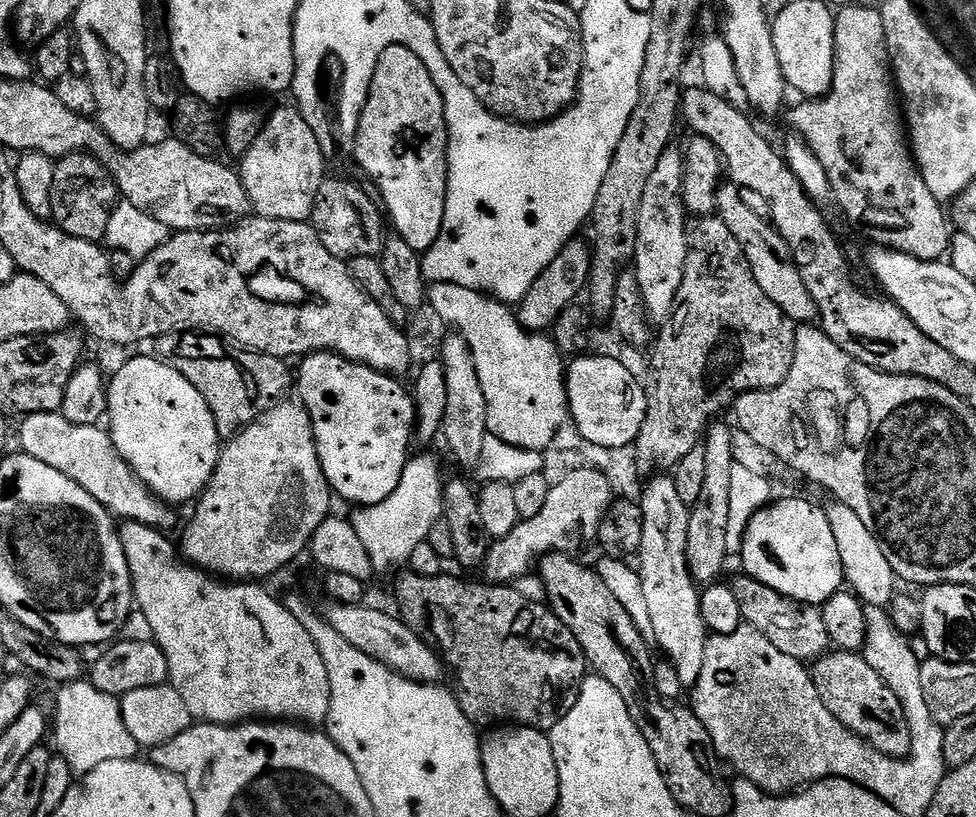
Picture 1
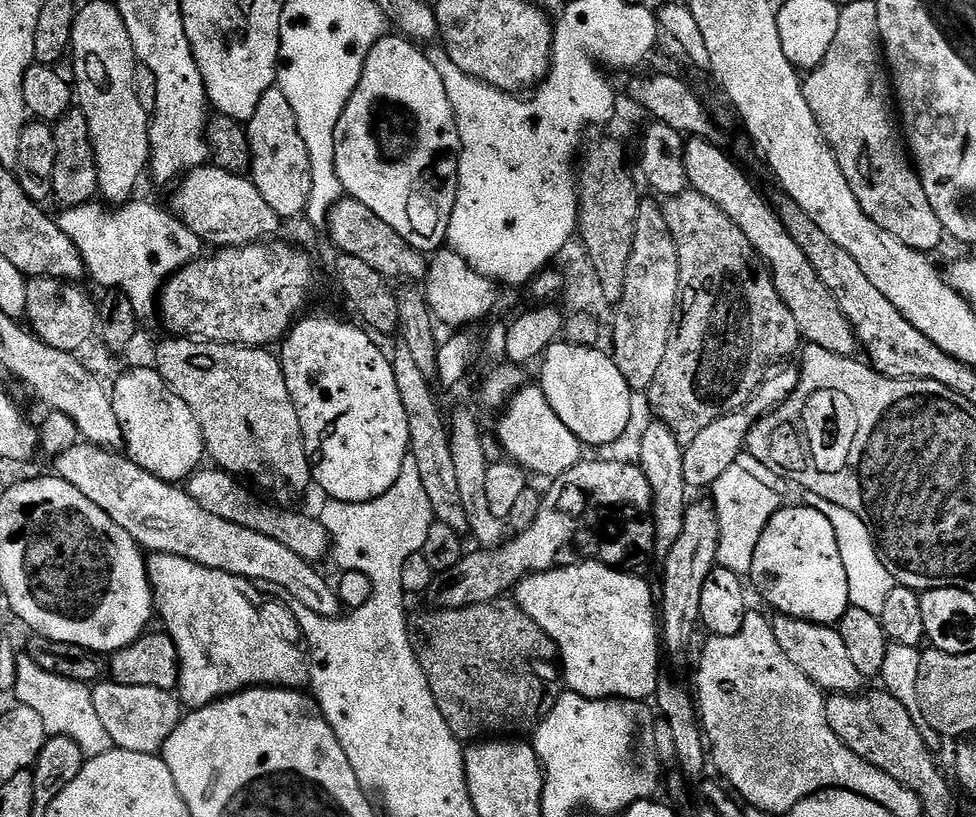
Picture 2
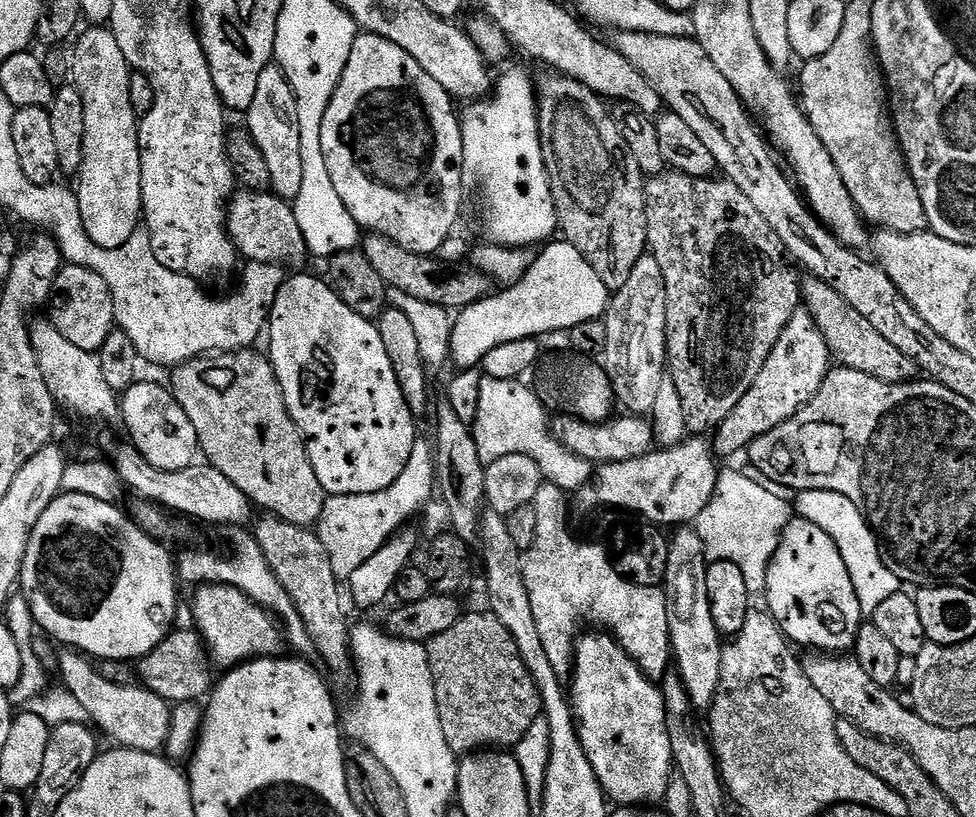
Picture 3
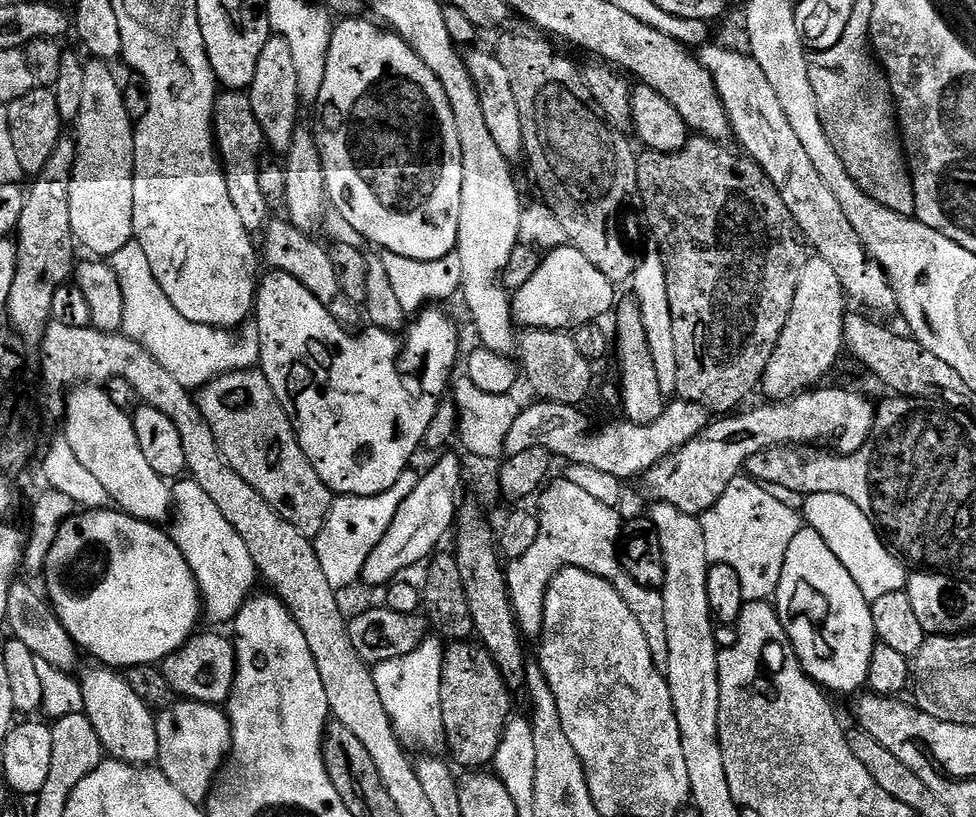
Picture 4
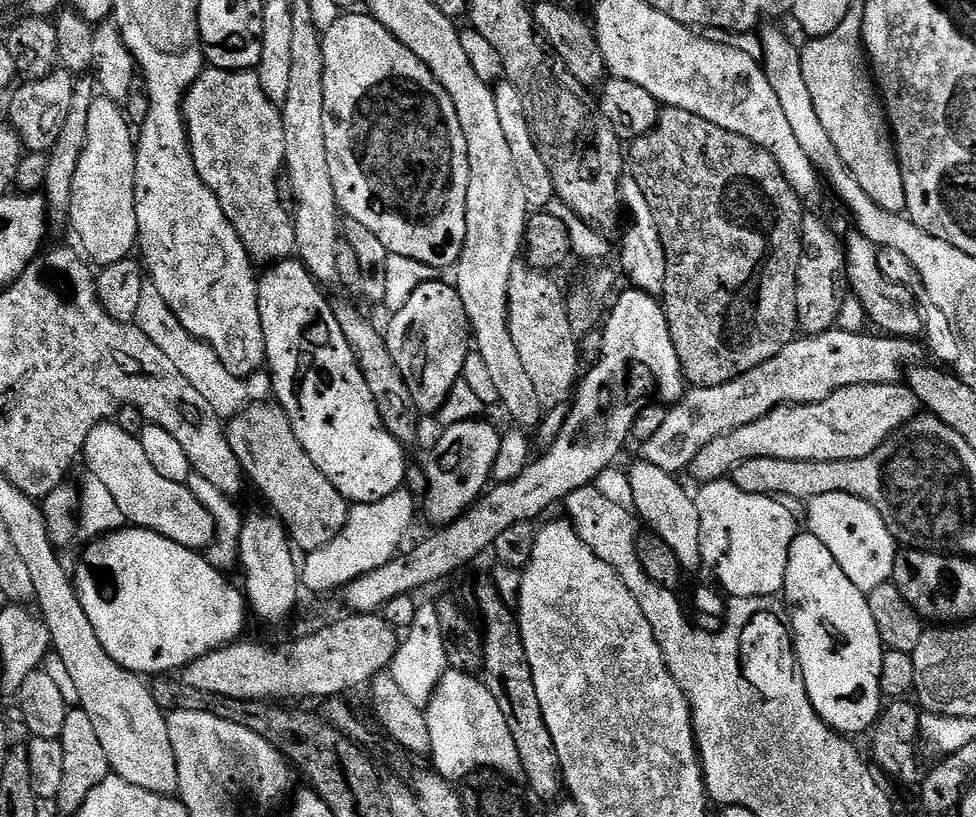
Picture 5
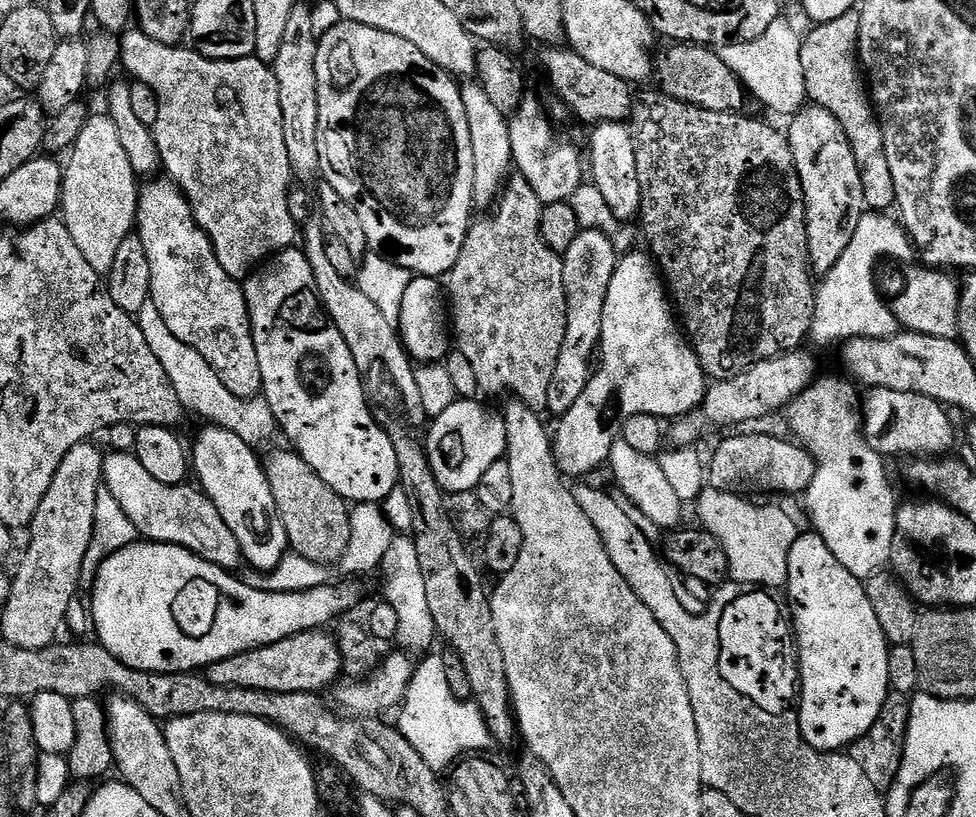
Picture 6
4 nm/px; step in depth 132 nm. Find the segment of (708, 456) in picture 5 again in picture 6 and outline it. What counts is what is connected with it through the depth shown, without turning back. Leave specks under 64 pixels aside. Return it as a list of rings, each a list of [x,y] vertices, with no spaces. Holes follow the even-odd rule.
[[[873,388],[862,400],[862,431],[870,446],[879,456],[908,456],[907,458],[944,458],[956,444],[956,428],[952,425],[949,409],[934,398],[926,398],[917,392]]]

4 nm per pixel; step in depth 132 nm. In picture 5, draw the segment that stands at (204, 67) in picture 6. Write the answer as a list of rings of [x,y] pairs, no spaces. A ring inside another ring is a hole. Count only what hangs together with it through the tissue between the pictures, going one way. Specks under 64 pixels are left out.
[[[205,67],[200,76],[192,83],[191,88],[184,93],[182,103],[184,114],[184,127],[188,132],[188,149],[192,152],[192,161],[198,170],[198,174],[202,178],[202,182],[210,191],[218,198],[218,202],[222,206],[222,210],[226,214],[226,218],[234,226],[234,230],[238,238],[243,242],[244,249],[247,250],[249,257],[257,265],[271,266],[281,260],[287,260],[296,252],[296,235],[294,234],[294,220],[284,209],[284,204],[280,201],[280,188],[276,185],[276,179],[281,179],[282,169],[284,168],[284,118],[281,109],[272,103],[272,100],[266,98],[266,94],[260,85],[260,77],[255,71],[245,70],[242,72],[231,72],[225,68]]]

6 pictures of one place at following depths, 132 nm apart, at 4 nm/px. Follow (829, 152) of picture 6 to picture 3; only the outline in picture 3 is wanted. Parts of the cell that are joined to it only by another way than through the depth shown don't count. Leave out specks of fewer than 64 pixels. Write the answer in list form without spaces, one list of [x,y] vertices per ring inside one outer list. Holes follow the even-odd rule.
[[[806,310],[796,311],[790,322],[786,322],[778,342],[774,342],[770,358],[766,358],[762,370],[758,370],[754,386],[742,394],[742,402],[738,402],[738,406],[734,406],[734,410],[730,410],[728,417],[715,429],[715,455],[723,458],[735,452],[743,453],[757,436],[782,426],[782,422],[798,414],[798,410],[806,406],[814,394],[818,394],[833,364],[822,330],[818,330],[814,318]]]

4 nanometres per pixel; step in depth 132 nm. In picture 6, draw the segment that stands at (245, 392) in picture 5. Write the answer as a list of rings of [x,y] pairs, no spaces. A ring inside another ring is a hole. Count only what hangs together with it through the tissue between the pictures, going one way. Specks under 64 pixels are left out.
[[[161,323],[158,330],[160,333],[156,336],[154,329],[150,326],[145,327],[144,336],[151,342],[158,362],[162,362],[185,409],[192,410],[196,404],[204,422],[238,434],[238,438],[242,438],[242,442],[246,442],[257,450],[263,450],[275,436],[278,436],[276,415],[273,414],[272,407],[268,405],[267,400],[263,398],[244,400],[240,396],[230,394],[230,390],[224,385],[224,379],[214,371],[210,362],[206,362],[206,358],[202,358],[202,354],[198,354],[198,350],[187,348],[181,340],[174,338],[174,334],[170,334],[170,326]]]

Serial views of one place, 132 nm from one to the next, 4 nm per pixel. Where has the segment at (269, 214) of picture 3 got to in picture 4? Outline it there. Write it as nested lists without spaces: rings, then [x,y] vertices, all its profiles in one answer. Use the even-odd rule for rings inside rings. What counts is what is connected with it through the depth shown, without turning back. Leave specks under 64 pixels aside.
[[[287,218],[269,219],[262,233],[262,239],[264,239],[262,260],[263,263],[265,260],[269,264],[267,266],[269,269],[298,278],[298,282],[302,282],[302,286],[306,286],[306,290],[310,290],[310,294],[314,294],[314,298],[318,298],[318,302],[326,306],[328,313],[339,324],[353,326],[352,324],[362,320],[361,309],[353,300],[346,298],[342,286],[338,286],[338,274],[334,274],[334,262],[330,262],[330,254],[325,245],[320,245],[309,233],[298,230],[298,226],[294,226]]]

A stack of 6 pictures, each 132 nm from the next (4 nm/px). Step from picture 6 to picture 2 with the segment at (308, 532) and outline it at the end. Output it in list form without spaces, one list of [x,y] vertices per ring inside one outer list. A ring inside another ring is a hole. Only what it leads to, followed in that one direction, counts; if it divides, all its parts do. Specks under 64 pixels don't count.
[[[195,338],[168,339],[172,340],[166,340],[157,346],[154,367],[160,373],[160,377],[171,386],[172,392],[178,394],[178,398],[182,398],[182,402],[186,402],[186,406],[190,406],[190,410],[194,410],[194,418],[198,418],[200,429],[204,435],[204,450],[207,459],[215,467],[225,472],[231,472],[237,478],[253,476],[260,484],[285,484],[286,487],[293,488],[296,492],[302,491],[307,484],[311,485],[313,483],[312,463],[308,461],[308,455],[304,449],[304,435],[302,426],[298,422],[298,410],[294,410],[292,395],[286,386],[286,378],[279,359],[273,353],[271,356],[271,351],[268,348],[241,348],[239,344],[214,344]]]

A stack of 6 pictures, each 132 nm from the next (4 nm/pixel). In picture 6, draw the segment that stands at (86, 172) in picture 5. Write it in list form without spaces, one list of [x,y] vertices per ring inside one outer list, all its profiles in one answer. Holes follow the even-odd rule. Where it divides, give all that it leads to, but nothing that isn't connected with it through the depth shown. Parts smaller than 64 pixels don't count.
[[[107,114],[89,115],[68,158],[68,164],[66,160],[63,165],[64,185],[59,211],[66,230],[70,230],[70,238],[74,238],[74,246],[82,250],[82,258],[86,258],[96,272],[106,274],[114,266],[118,246],[134,232],[138,177],[118,139],[118,129]]]

